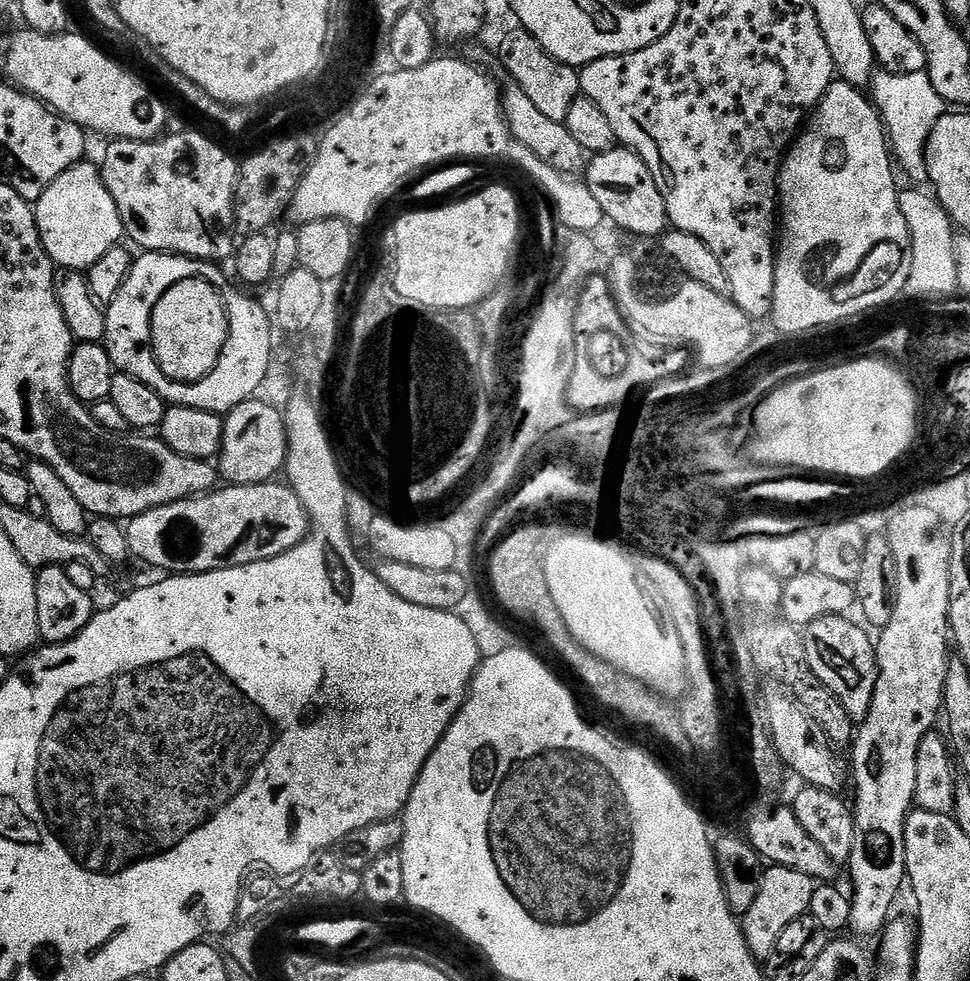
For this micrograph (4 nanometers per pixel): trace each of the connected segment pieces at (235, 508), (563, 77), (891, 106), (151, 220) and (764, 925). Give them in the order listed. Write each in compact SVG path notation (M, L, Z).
M269 482L220 486L202 496L190 496L186 500L151 508L127 521L124 533L135 559L152 568L161 568L164 574L195 574L246 566L286 554L304 541L309 523L308 512L295 490L284 482Z
M519 26L513 27L513 32L508 32L500 40L500 64L509 72L511 83L522 86L522 91L534 101L534 107L545 116L552 119L553 122L562 124L566 118L566 114L570 114L570 106L574 106L574 102L582 95L580 90L580 73L577 69L558 62L558 58L554 58L546 51L538 42L538 38L531 36L524 28Z
M877 71L870 85L874 90L874 100L881 113L887 114L899 108L906 114L912 114L912 120L890 120L885 121L885 133L889 139L889 145L897 164L903 172L914 182L927 183L929 181L929 170L926 164L925 148L928 145L929 134L931 134L937 122L946 114L944 99L934 90L928 74L923 71L918 74L894 75L889 72Z
M176 132L171 136L171 134L165 134L154 140L118 140L113 139L111 141L112 144L108 149L104 152L104 161L99 161L98 167L100 169L100 177L102 178L102 182L106 186L106 190L110 190L110 198L114 198L114 206L118 206L118 214L122 218L122 226L124 227L124 236L127 239L132 239L134 243L137 244L137 249L146 251L146 252L171 252L174 256L189 256L191 260L206 260L209 262L224 262L220 260L224 260L233 255L238 247L238 233L236 230L236 182L238 179L238 160L235 160L234 157L231 156L230 153L227 152L226 149L223 148L220 144L215 144L214 141L211 140L208 136L203 136L200 132Z
M772 866L765 871L762 878L762 890L758 890L758 899L750 905L750 910L746 910L742 914L744 937L748 943L748 948L752 951L757 961L763 962L770 958L770 954L774 952L775 943L778 942L778 938L782 935L782 930L786 930L786 926L790 926L790 922L794 922L800 916L808 915L810 898L814 898L816 885L817 881L811 880L806 874L798 874L798 870Z

